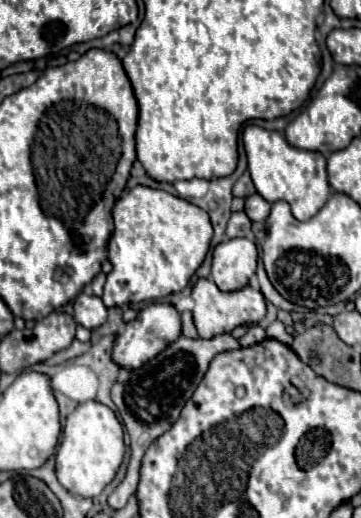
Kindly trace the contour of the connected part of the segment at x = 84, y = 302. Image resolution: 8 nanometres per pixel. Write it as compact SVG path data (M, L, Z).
M79 293L73 303L73 309L75 309L75 315L73 315L75 321L87 329L95 329L107 321L107 307L95 295L89 297L85 293Z

